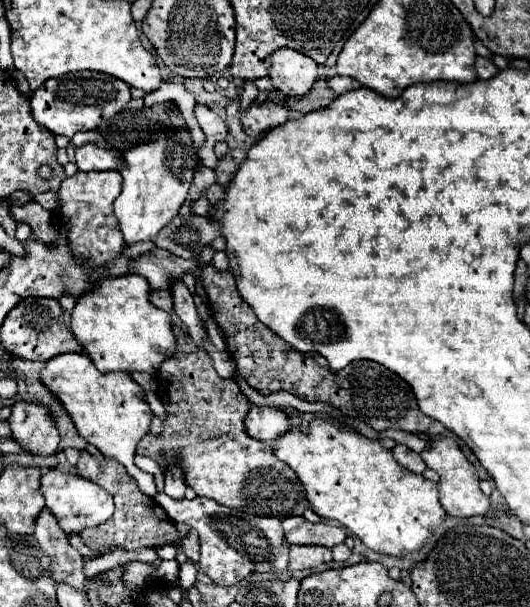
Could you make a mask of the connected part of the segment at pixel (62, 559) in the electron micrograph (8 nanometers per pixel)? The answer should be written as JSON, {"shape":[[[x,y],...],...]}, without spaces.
{"shape":[[[43,507],[35,519],[35,539],[39,541],[41,549],[51,557],[53,579],[57,583],[67,581],[73,587],[85,587],[83,557],[77,549],[69,545],[65,531],[61,531],[59,521],[49,511],[49,507]]]}

